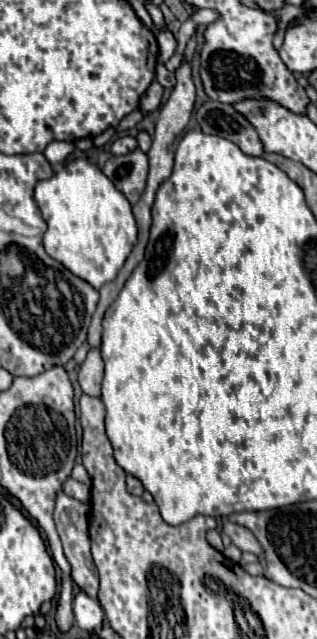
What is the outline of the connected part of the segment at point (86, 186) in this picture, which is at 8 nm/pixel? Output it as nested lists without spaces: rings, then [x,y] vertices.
[[[85,158],[63,164],[51,178],[37,182],[35,202],[47,222],[43,246],[51,258],[97,290],[105,282],[115,280],[137,242],[137,226],[129,200],[97,164]]]

